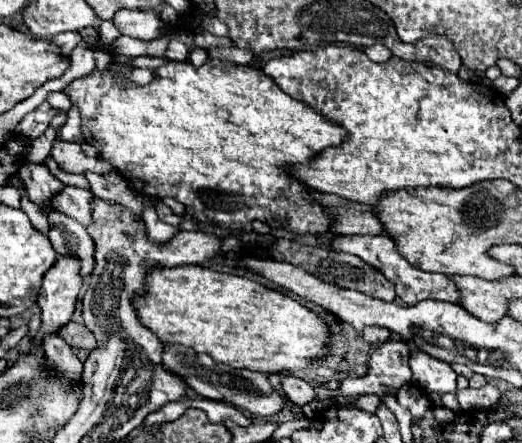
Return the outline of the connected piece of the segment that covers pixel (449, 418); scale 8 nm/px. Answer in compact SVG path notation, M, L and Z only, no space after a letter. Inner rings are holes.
M444 406L434 407L432 409L433 415L435 416L435 420L439 422L439 424L449 424L453 422L455 419L455 413Z

